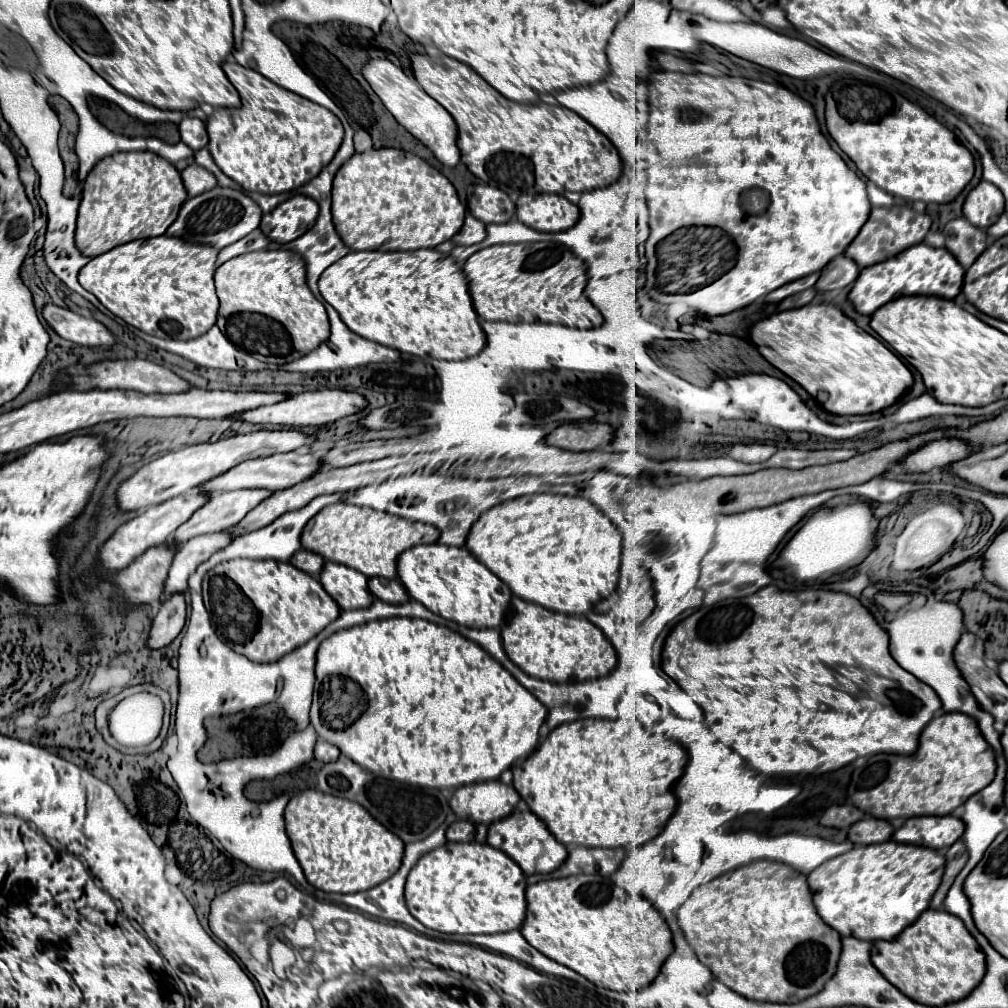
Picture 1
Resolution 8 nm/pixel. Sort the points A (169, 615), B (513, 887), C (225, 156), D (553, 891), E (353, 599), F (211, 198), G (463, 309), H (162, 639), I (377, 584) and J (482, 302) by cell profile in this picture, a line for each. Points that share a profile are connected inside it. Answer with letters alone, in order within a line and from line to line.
A H
B
C
D
E
F
G
I
J

